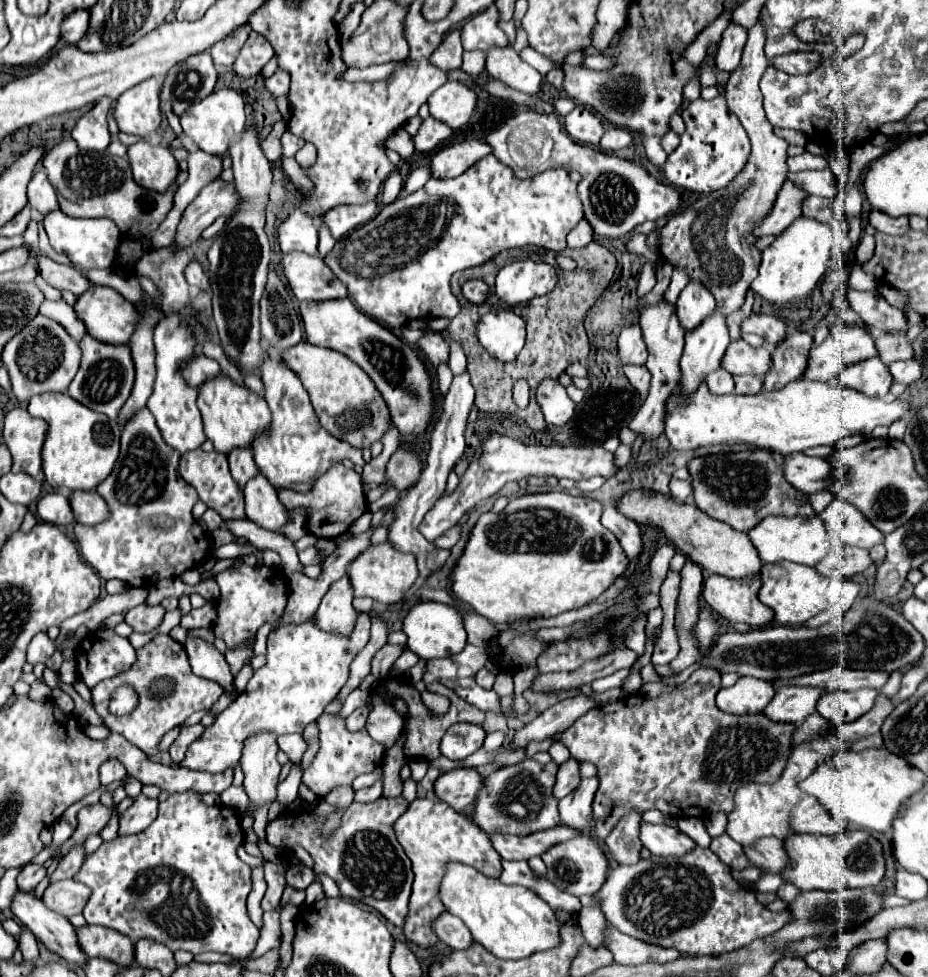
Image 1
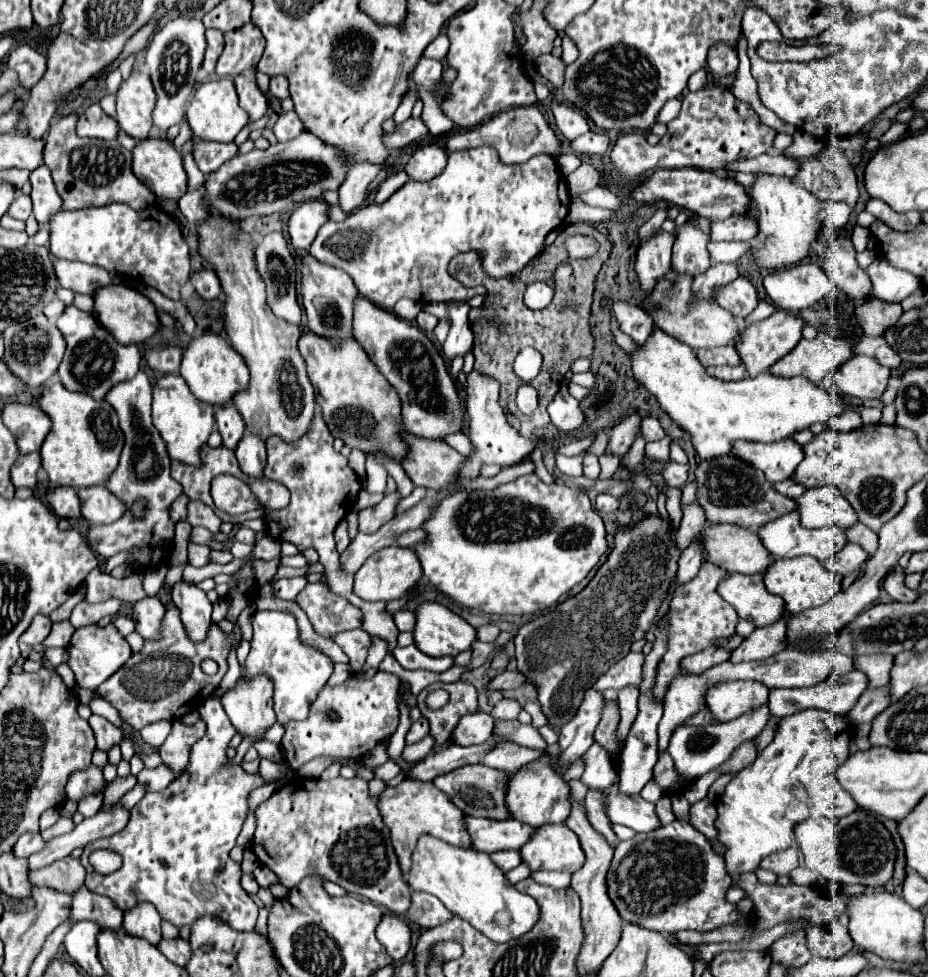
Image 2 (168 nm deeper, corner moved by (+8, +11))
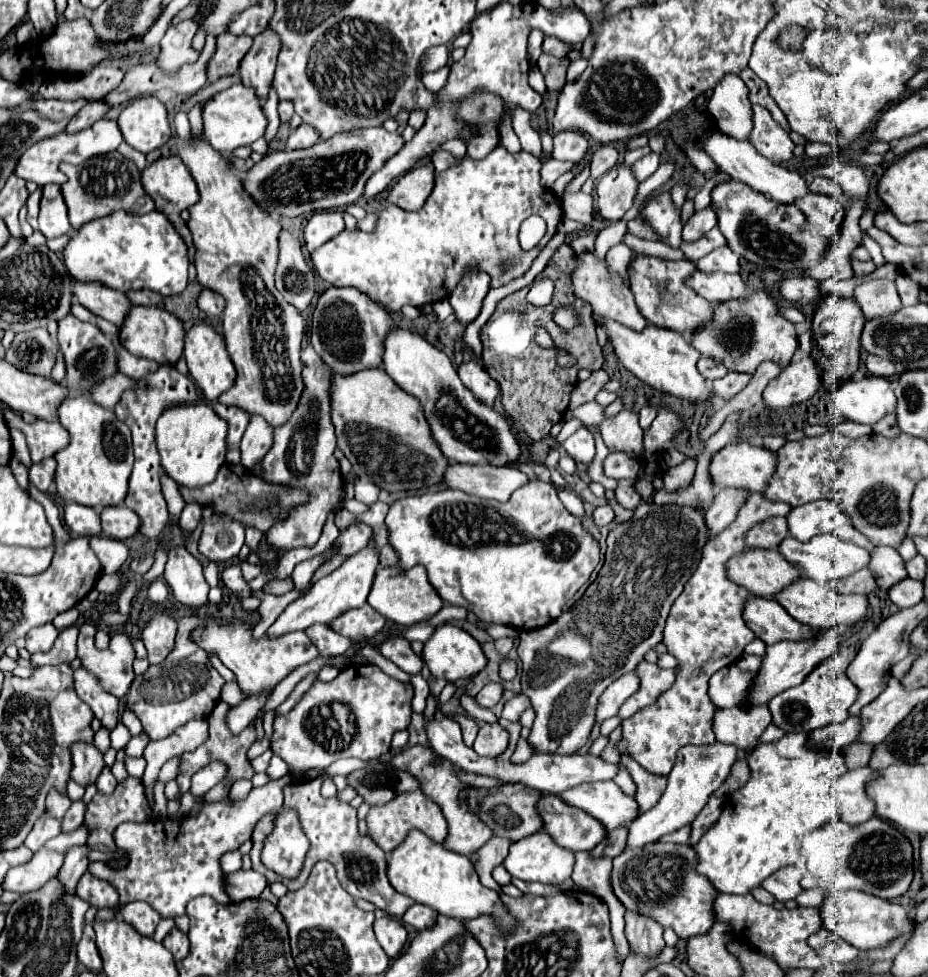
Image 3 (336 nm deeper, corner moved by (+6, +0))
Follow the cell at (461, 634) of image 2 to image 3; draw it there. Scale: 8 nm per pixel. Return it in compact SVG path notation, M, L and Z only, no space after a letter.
M450 623L446 625L440 625L434 635L424 643L424 653L422 653L422 659L424 663L428 665L430 673L436 677L436 679L444 679L444 681L456 681L456 679L470 679L474 675L478 675L488 659L480 647L480 643L470 635L466 633L464 629L460 627L454 627Z

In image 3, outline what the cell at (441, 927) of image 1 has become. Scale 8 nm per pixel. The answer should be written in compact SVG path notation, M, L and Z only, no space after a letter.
M412 905L404 915L402 915L402 921L416 927L418 931L420 929L426 929L430 925L434 925L434 917L438 913L434 913L434 909L426 909L426 905Z

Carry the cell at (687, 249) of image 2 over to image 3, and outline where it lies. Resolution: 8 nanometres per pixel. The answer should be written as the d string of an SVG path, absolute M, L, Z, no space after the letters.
M708 205L702 211L696 211L686 223L684 223L684 231L682 231L682 239L684 241L696 241L698 237L706 235L712 227L716 227L718 219L716 219L716 211L712 205Z

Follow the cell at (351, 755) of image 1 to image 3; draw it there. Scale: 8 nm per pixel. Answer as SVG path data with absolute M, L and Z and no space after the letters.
M352 663L334 681L316 681L294 709L276 715L270 749L288 763L290 771L310 767L324 771L344 757L376 759L390 751L392 735L410 725L412 697L410 685L388 677L380 667Z

